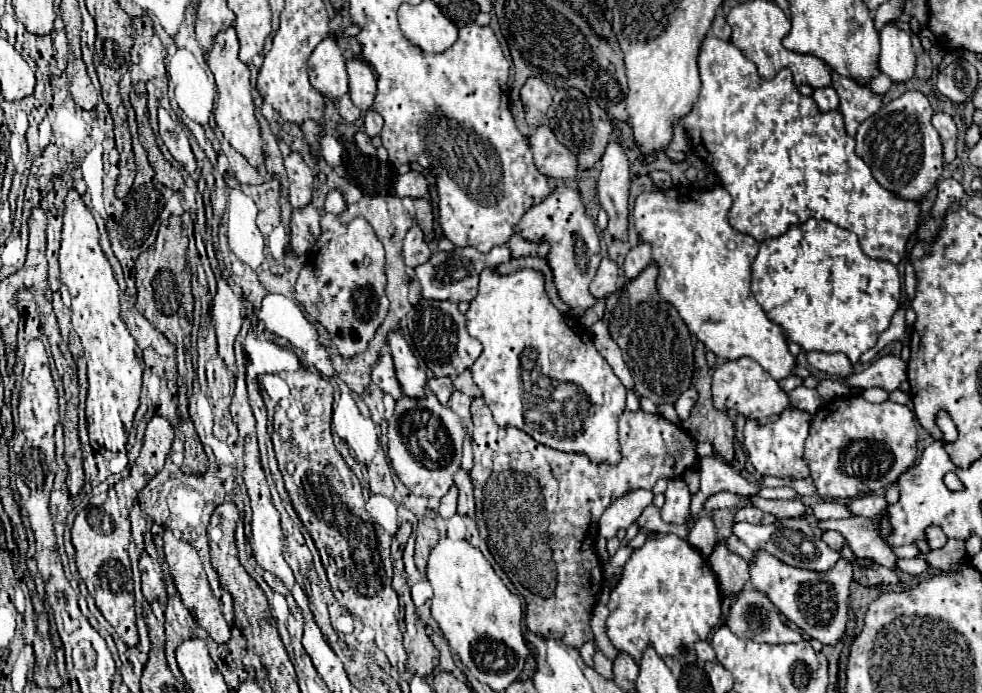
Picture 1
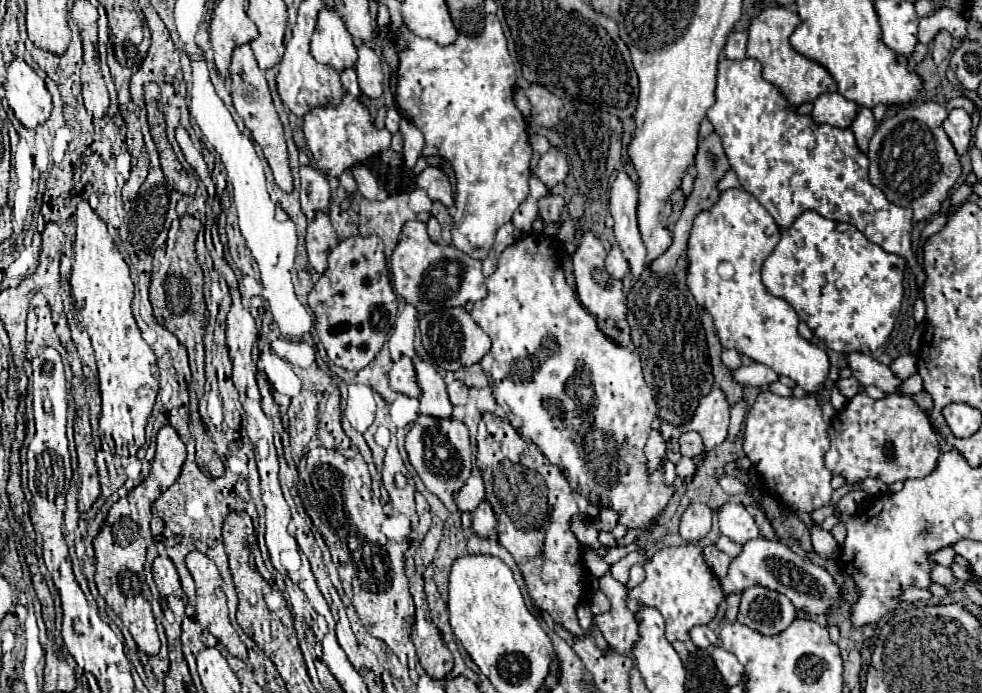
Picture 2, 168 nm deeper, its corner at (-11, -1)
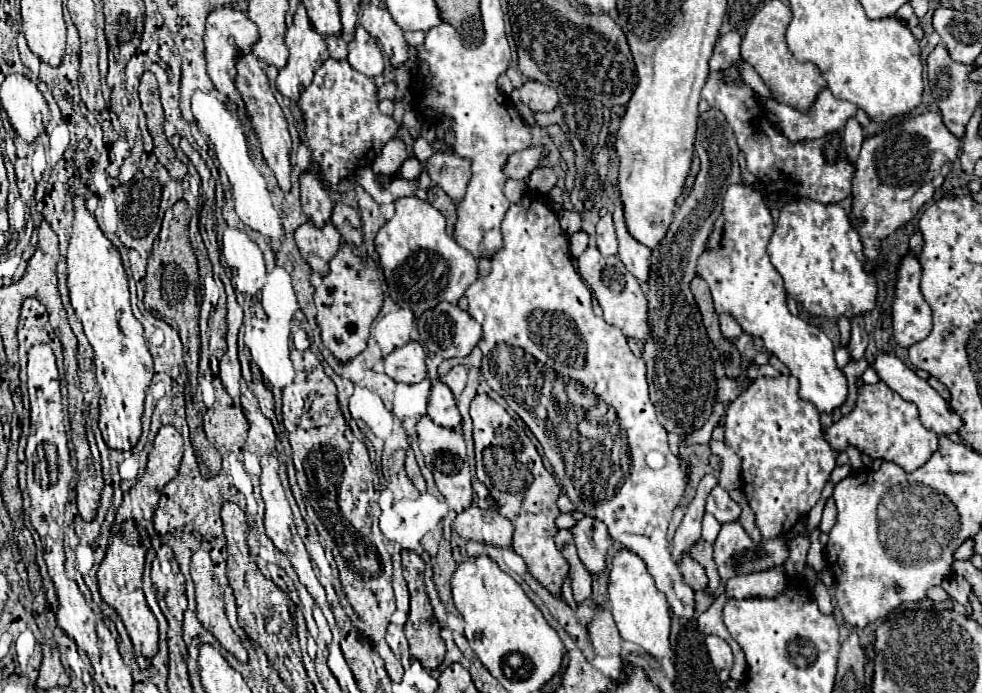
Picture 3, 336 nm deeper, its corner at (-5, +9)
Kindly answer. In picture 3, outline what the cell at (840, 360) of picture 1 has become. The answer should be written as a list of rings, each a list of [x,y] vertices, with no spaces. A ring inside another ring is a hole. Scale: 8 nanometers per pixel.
[[[881,354],[881,356],[877,356],[873,368],[877,370],[879,378],[881,378],[887,386],[891,386],[895,392],[899,392],[903,398],[907,398],[909,402],[913,402],[913,404],[919,408],[919,418],[921,418],[921,422],[923,422],[923,426],[925,426],[927,430],[931,430],[931,432],[935,432],[935,434],[939,434],[939,436],[941,436],[941,434],[947,434],[947,436],[949,436],[949,434],[957,434],[957,432],[959,432],[959,428],[963,426],[961,416],[959,416],[955,410],[951,410],[949,402],[947,402],[937,390],[933,390],[927,380],[921,380],[921,378],[919,378],[911,368],[907,368],[897,356],[893,356],[893,354]]]

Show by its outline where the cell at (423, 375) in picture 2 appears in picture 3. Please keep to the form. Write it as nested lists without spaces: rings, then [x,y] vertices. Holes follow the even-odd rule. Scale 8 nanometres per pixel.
[[[435,382],[427,402],[427,416],[443,428],[459,430],[461,428],[461,414],[455,406],[455,398],[451,390],[443,382]]]

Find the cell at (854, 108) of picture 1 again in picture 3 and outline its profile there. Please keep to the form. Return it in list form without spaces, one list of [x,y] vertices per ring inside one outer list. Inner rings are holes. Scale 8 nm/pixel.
[[[851,118],[847,122],[847,128],[841,134],[841,138],[843,138],[843,148],[845,148],[847,160],[855,162],[859,158],[859,150],[861,150],[861,144],[863,144],[863,130],[861,130],[861,126],[855,118]]]

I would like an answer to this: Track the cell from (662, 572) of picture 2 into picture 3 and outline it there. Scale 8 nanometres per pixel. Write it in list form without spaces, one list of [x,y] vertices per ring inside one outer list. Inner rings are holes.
[[[683,556],[683,560],[679,562],[679,570],[685,576],[685,582],[693,588],[693,590],[705,590],[707,586],[707,576],[705,570],[691,558],[691,556]]]

